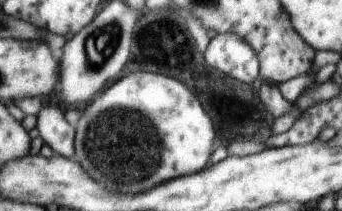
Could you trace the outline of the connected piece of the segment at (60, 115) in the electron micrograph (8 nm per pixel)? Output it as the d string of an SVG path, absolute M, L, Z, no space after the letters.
M45 107L38 115L38 127L35 134L41 135L56 154L67 158L76 155L74 145L76 127L69 124L68 113L62 107Z

